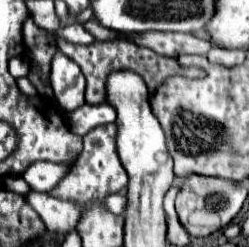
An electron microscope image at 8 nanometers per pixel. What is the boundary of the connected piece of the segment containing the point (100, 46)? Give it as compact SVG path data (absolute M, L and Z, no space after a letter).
M58 38L58 50L62 54L66 54L68 58L72 58L82 74L86 74L86 102L106 102L106 96L108 96L108 76L116 70L132 70L136 74L140 74L150 90L150 94L156 92L156 88L160 88L160 84L172 76L188 76L188 78L200 78L204 76L204 72L200 68L182 68L178 64L176 58L166 58L166 56L160 56L156 54L154 50L146 48L146 46L138 46L131 41L126 40L114 40L112 41L95 41L96 43L91 45L72 44L64 38Z

